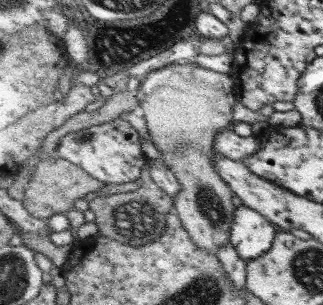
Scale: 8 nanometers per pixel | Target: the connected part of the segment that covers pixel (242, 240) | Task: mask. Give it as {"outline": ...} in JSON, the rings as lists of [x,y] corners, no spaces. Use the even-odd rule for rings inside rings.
{"outline":[[[238,204],[230,241],[246,263],[263,257],[273,247],[277,233],[272,221],[264,215],[249,206]]]}

